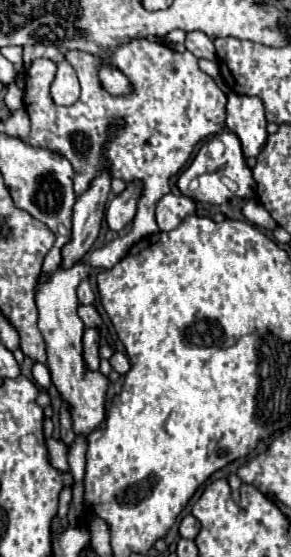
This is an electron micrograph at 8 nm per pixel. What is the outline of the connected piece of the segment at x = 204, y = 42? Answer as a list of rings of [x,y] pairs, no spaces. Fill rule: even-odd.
[[[201,31],[187,33],[185,49],[187,49],[187,51],[191,51],[195,57],[203,57],[203,59],[211,59],[211,61],[215,61],[213,41],[211,41],[205,33],[201,33]]]

